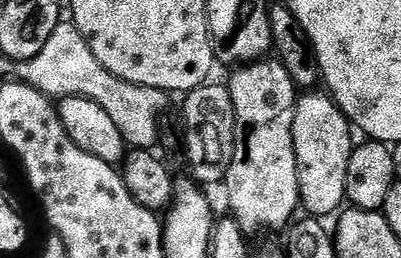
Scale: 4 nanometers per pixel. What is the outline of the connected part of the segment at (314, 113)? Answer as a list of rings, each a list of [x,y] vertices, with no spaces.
[[[305,92],[297,99],[297,106],[293,110],[293,143],[295,144],[301,206],[306,215],[325,220],[328,219],[328,214],[336,215],[346,205],[347,164],[351,160],[351,152],[355,145],[355,139],[353,139],[355,130],[348,116],[337,107],[337,103],[328,93],[317,93]]]

